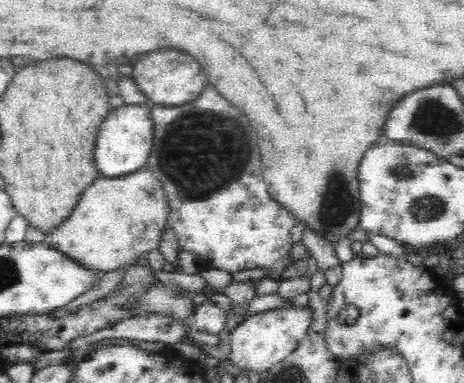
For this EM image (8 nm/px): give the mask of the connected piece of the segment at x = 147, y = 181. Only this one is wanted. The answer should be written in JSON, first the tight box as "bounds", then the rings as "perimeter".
{"bounds":[43,165,168,273],"perimeter":[[[147,165],[123,177],[96,177],[79,193],[65,219],[46,233],[43,243],[85,272],[109,273],[159,247],[168,211],[163,189]]]}

